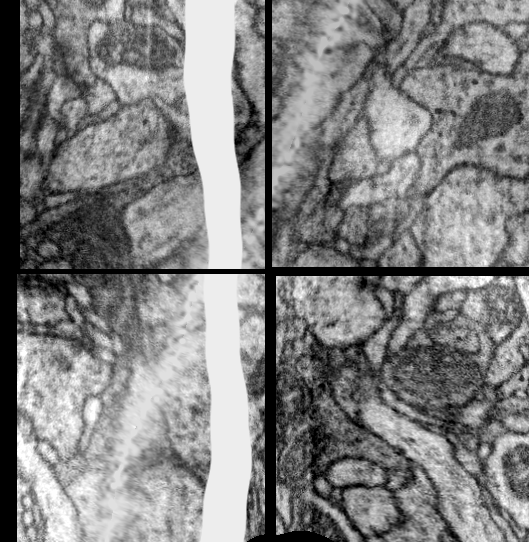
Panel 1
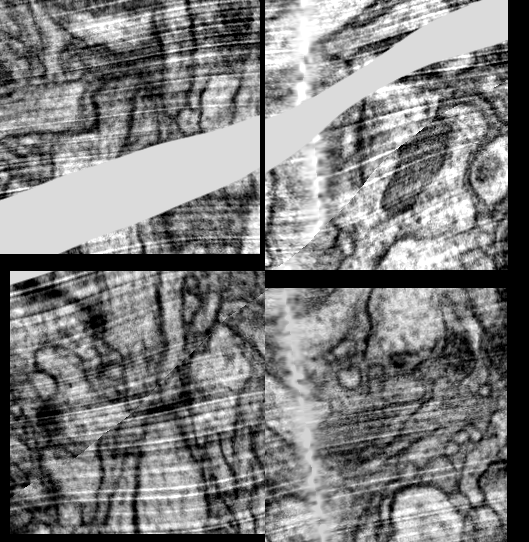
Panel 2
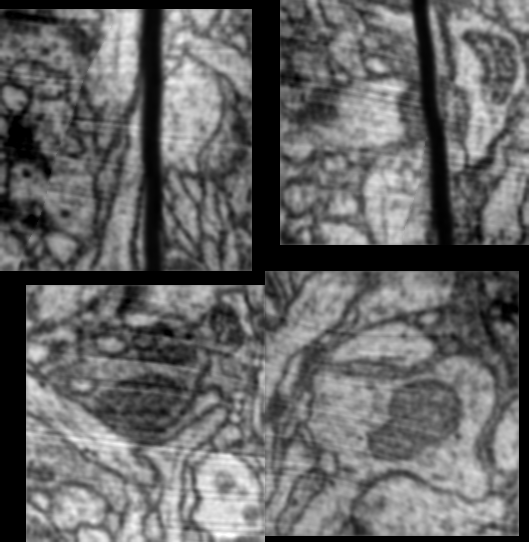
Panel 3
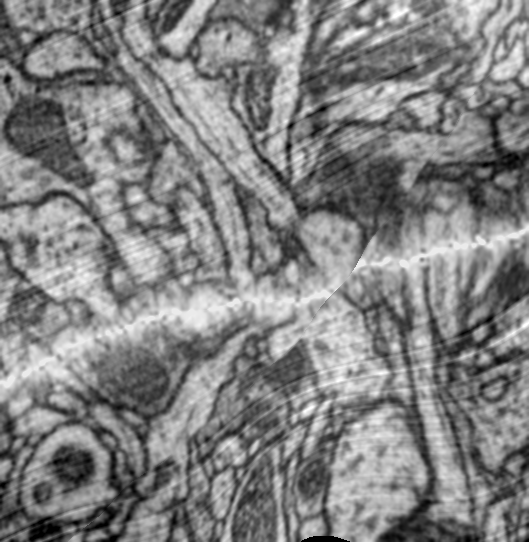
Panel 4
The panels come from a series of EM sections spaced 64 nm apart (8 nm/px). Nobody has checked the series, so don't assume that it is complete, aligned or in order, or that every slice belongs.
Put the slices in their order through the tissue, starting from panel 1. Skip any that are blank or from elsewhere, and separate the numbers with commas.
1, 4, 3, 2

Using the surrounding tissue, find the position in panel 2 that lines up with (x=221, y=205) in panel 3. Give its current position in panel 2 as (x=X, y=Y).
(x=254, y=473)

